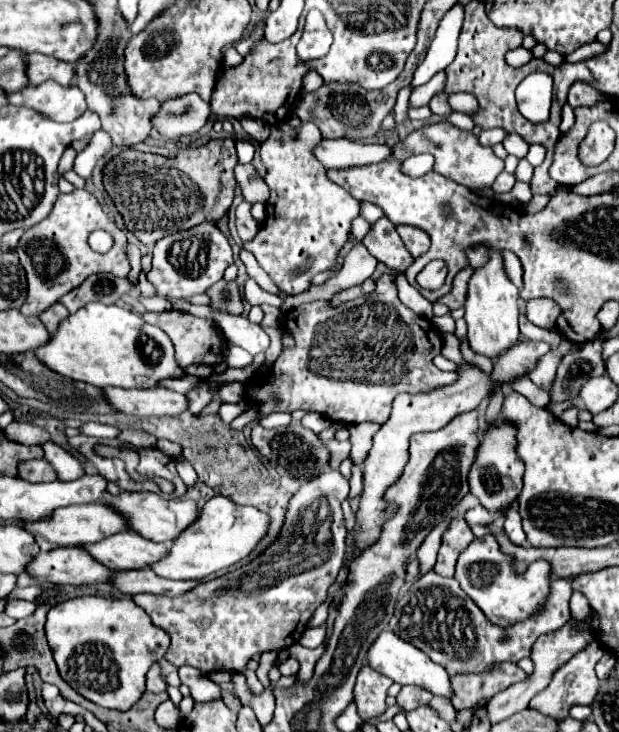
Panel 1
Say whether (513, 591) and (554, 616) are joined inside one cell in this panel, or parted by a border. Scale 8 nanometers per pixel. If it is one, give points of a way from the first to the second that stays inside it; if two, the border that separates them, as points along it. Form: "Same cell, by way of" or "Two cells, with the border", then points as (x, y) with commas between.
Two cells, with the border (454, 577), (458, 580), (462, 590), (482, 610), (484, 616), (501, 629), (509, 629), (514, 624), (537, 617), (540, 612), (545, 611), (552, 579)

